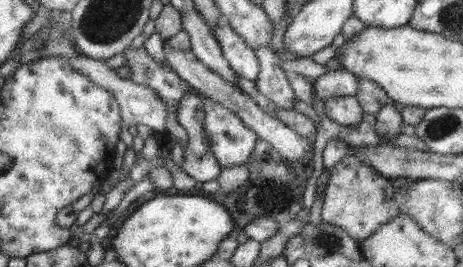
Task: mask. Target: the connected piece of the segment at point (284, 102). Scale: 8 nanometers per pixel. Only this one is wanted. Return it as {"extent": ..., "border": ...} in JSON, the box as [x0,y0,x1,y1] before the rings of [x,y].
{"extent":[254,47,298,110],"border":[[[270,47],[255,48],[254,50],[257,61],[259,61],[256,89],[267,99],[273,101],[277,108],[295,110],[294,104],[298,99],[287,80],[288,75],[281,68],[282,59]]]}

